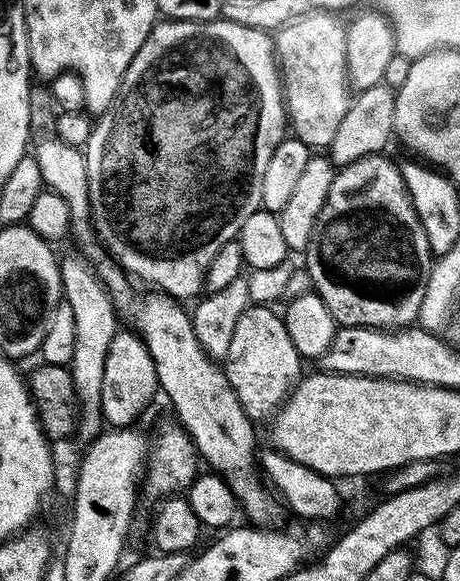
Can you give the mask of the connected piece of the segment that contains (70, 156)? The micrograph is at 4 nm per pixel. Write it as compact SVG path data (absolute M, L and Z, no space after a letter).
M50 136L40 147L34 151L34 157L40 171L44 177L44 186L49 190L53 190L58 196L62 196L66 200L66 204L70 208L70 216L72 217L71 237L76 237L79 253L83 254L89 262L92 263L96 275L104 281L104 286L112 295L112 303L115 304L117 311L121 315L124 314L128 318L132 318L130 323L131 329L139 334L146 344L146 348L150 352L150 356L154 360L154 368L156 369L156 381L162 394L172 401L172 406L176 409L179 425L184 427L192 437L195 443L199 457L209 462L211 469L219 474L230 484L230 488L234 492L237 503L242 507L244 514L249 523L255 524L261 528L267 527L269 524L280 524L285 521L285 507L282 505L281 499L266 485L265 479L262 477L261 471L258 469L258 449L256 450L256 430L251 418L246 416L246 412L242 408L242 404L238 400L238 396L234 392L234 388L230 388L230 384L226 380L221 363L214 360L202 348L200 337L194 332L192 327L191 313L186 309L183 310L181 303L177 299L163 292L148 292L152 294L136 294L136 290L131 286L129 275L125 273L119 262L111 257L103 245L98 241L96 227L91 219L92 217L92 201L88 195L88 173L86 172L86 160L83 153L77 147L69 143L61 142L58 137Z

